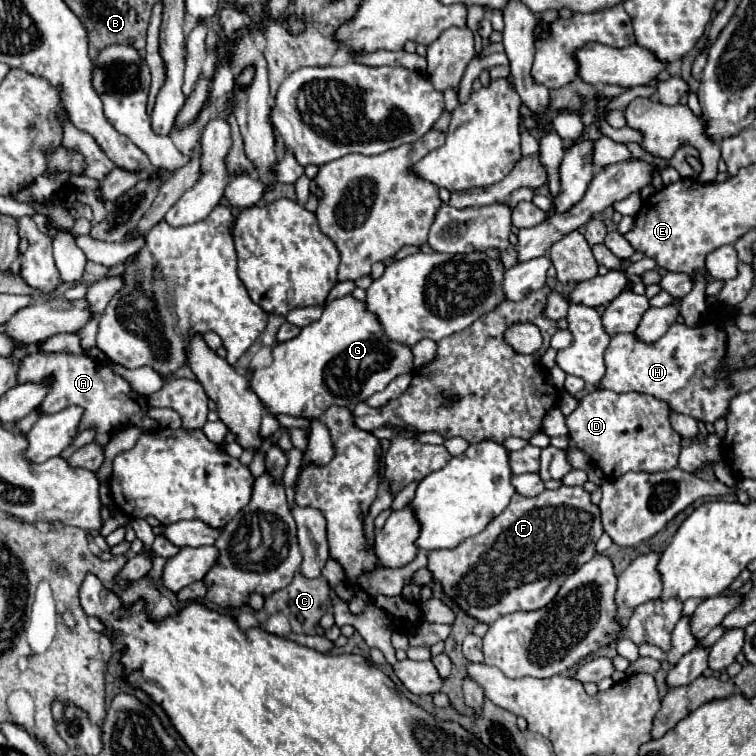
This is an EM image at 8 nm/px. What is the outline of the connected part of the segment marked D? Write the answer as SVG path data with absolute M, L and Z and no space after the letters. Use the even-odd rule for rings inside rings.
M597 388L579 400L577 410L567 416L567 426L569 426L569 436L571 436L573 446L589 454L593 464L601 468L607 478L617 478L629 470L661 472L661 470L671 470L677 466L677 458L681 450L681 436L671 428L669 414L671 414L671 408L649 394L641 394L641 392L617 394L613 390Z

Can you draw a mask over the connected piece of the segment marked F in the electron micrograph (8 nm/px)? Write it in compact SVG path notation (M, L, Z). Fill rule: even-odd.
M561 486L557 490L543 490L535 498L515 494L509 506L471 540L463 540L459 548L429 552L429 564L433 578L443 584L443 590L479 622L493 624L499 616L519 610L539 610L549 604L565 578L573 574L581 564L595 556L595 544L603 534L599 506L591 502L591 494L583 486Z

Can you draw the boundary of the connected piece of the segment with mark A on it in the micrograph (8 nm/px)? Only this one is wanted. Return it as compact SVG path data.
M29 354L23 358L23 366L19 370L19 382L41 382L43 378L53 376L51 390L39 410L43 414L59 412L67 406L83 406L85 414L81 420L81 430L85 428L97 428L97 438L101 446L105 446L111 438L111 434L125 426L141 426L143 430L149 430L157 422L147 416L149 404L143 394L137 394L129 388L129 384L115 376L111 368L105 362L95 362L87 356L75 356L75 354Z

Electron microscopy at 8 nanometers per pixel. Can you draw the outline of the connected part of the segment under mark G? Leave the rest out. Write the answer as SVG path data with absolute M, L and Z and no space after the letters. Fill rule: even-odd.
M349 294L343 298L331 300L325 306L323 316L317 322L305 326L299 336L277 344L273 348L271 366L255 370L251 378L251 388L259 396L259 400L267 406L267 410L273 414L319 418L333 404L345 406L349 410L355 408L355 404L365 402L375 392L381 392L393 378L397 378L399 374L413 372L413 368L415 366L413 366L411 348L407 348L407 344L387 340L387 334L379 324L379 316L369 312L363 300L355 300Z

